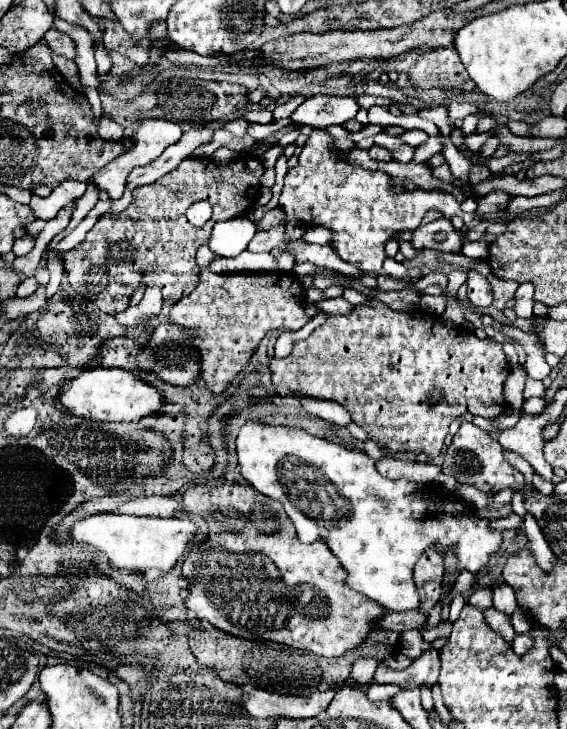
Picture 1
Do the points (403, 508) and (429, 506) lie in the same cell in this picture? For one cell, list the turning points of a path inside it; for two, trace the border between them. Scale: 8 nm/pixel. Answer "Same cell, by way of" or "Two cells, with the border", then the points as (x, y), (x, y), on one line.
Same cell, by way of (418, 495)

